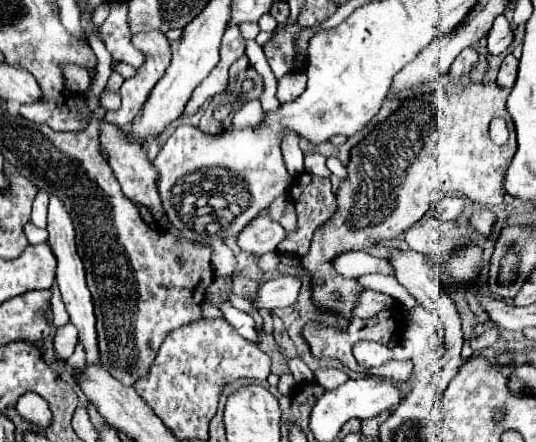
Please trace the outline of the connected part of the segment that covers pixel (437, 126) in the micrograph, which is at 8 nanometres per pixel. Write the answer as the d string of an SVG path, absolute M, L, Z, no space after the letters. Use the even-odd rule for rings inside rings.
M470 82L458 90L446 92L430 92L420 94L410 100L404 100L402 106L392 112L386 120L374 126L370 134L360 140L350 150L350 162L346 166L348 178L340 184L336 192L338 208L332 218L322 224L312 238L310 254L302 258L302 268L306 268L314 282L314 300L328 306L328 300L336 306L330 310L338 310L338 314L350 318L352 308L362 292L362 286L354 278L344 278L332 268L332 258L346 252L346 250L364 250L380 240L396 238L400 232L412 228L426 212L428 204L442 192L454 192L478 202L486 208L494 208L502 204L504 198L504 176L512 156L516 154L516 132L512 118L506 112L506 98L508 88L500 88L496 82ZM494 118L508 120L510 128L510 142L506 146L496 146L488 136L488 124Z

